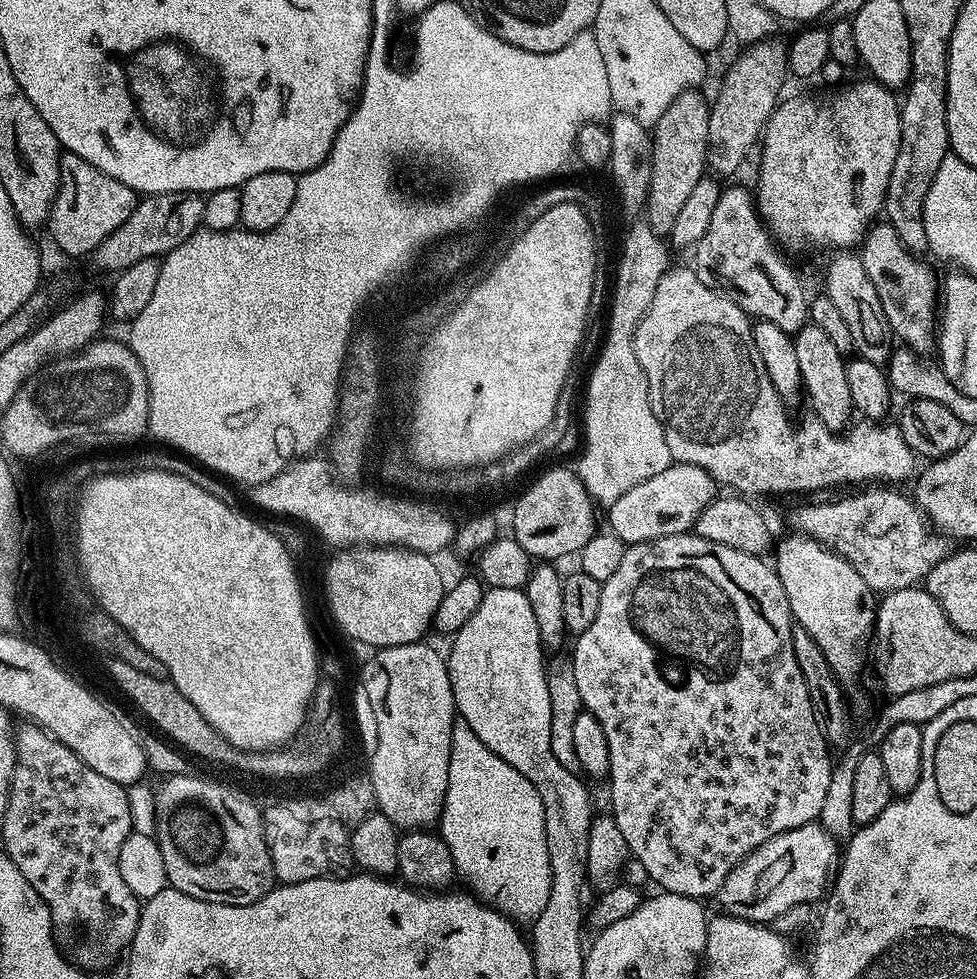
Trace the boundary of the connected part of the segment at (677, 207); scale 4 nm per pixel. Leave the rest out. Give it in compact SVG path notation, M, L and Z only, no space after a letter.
M689 90L678 94L652 132L652 177L646 219L659 234L671 233L686 198L690 198L694 186L706 175L710 104L707 99L704 101L702 92Z

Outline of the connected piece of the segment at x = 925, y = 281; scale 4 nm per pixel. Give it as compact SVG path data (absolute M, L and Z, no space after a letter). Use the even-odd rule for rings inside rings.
M887 222L873 223L872 227L864 233L862 243L858 248L858 255L862 266L866 266L866 275L870 282L874 282L874 291L882 302L882 311L886 314L886 322L890 322L892 335L903 347L913 348L915 352L928 354L938 344L938 276L932 273L928 264L923 264L919 255L908 251L902 246L902 240L894 230L894 226Z

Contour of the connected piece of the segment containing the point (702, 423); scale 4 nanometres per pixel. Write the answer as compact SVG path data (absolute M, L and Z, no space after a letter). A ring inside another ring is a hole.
M669 267L664 277L658 282L658 290L654 290L654 298L650 302L646 314L640 319L636 327L634 354L638 358L638 362L648 379L648 393L650 394L652 409L662 426L662 430L666 434L666 446L670 446L670 454L675 463L702 466L702 470L706 470L716 479L717 485L724 487L725 484L728 487L725 489L731 490L736 494L747 494L752 498L757 498L756 496L780 496L783 492L820 492L823 488L836 488L839 484L868 486L873 482L887 482L889 485L896 486L899 485L896 484L899 480L910 479L909 481L911 481L913 479L914 473L917 471L916 463L918 463L918 457L906 442L906 438L902 438L899 423L853 423L843 434L833 434L821 420L809 418L809 420L801 422L800 429L796 429L788 421L789 409L778 394L778 390L774 386L766 366L762 363L762 354L758 354L758 346L754 346L752 325L753 321L750 317L733 300L726 298L721 292L710 290L710 286L705 286L702 282L698 282L698 274L691 267Z

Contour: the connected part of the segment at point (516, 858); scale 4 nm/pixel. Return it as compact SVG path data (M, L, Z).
M459 718L452 723L452 749L450 750L446 802L438 821L438 831L440 837L446 842L446 846L450 846L450 858L454 858L457 877L461 881L464 879L468 883L466 885L467 891L475 896L477 900L483 900L489 908L494 908L496 911L501 912L503 916L507 916L508 919L515 920L517 925L520 926L531 925L532 921L538 918L538 914L542 914L542 910L546 910L546 902L550 902L552 871L550 870L550 854L546 842L546 818L544 817L542 798L538 794L534 782L530 782L530 778L518 774L518 770L514 770L514 766L510 766L510 762L498 758L498 754L494 754L494 750L490 750L486 746L486 742L482 742L482 738L478 738L478 734L474 734L474 730L470 730L470 722Z

